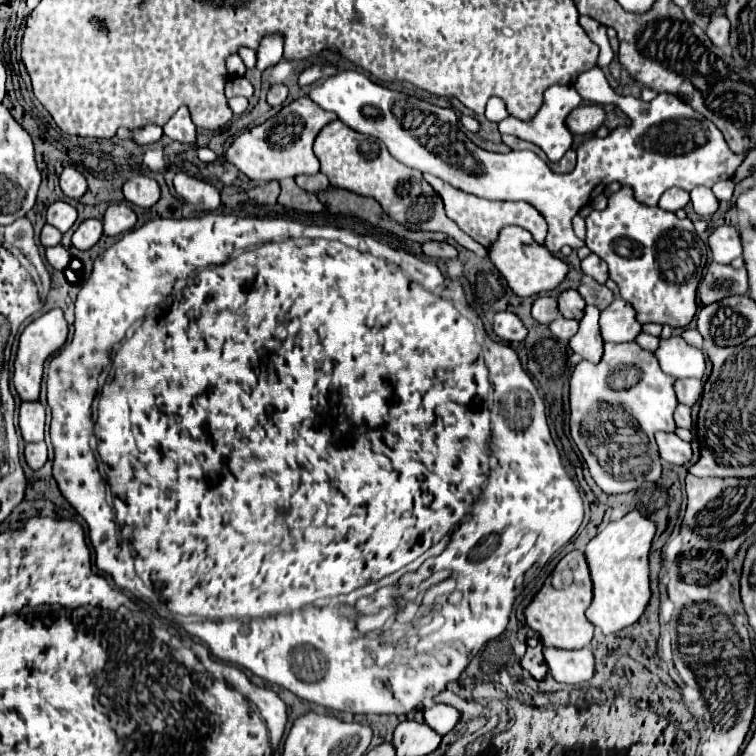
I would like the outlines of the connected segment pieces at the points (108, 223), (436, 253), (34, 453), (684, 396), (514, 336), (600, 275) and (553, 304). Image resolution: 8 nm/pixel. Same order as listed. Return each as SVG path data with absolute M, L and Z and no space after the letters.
M110 204L104 214L104 234L118 236L132 230L136 224L136 214L126 204Z
M426 242L422 250L430 258L456 258L458 256L458 250L448 242Z
M44 442L26 444L26 448L24 448L24 458L26 458L26 464L28 464L32 470L40 470L40 468L46 464L46 460L48 460L46 444L44 444Z
M686 378L686 380L676 380L676 394L678 394L678 400L682 404L686 404L688 408L696 406L700 402L700 396L702 396L702 390L704 390L704 382L696 380L696 378Z
M498 312L494 316L494 332L508 342L522 342L528 334L522 320L512 312Z
M590 254L582 260L582 272L592 276L598 284L604 284L608 280L608 268L606 262L602 258L598 258L596 254Z
M542 296L534 302L532 306L532 316L540 322L540 324L552 324L554 318L560 316L560 310L558 310L558 302L550 296Z

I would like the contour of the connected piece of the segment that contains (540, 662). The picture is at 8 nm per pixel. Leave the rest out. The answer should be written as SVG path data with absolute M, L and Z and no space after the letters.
M534 642L528 646L524 658L522 658L522 668L528 670L536 680L542 680L548 672L548 664L542 656L542 644L540 642Z

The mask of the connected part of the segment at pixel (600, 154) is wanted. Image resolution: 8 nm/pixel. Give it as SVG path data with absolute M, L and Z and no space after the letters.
M344 70L330 76L324 84L314 86L308 96L320 108L336 112L352 130L382 140L398 162L414 170L434 174L478 198L524 200L532 204L548 222L544 246L554 254L560 252L562 246L584 246L572 230L572 218L582 206L602 194L610 182L632 186L634 196L642 204L656 206L664 190L674 186L688 192L694 186L712 188L720 178L730 180L742 162L742 156L728 148L722 132L674 94L658 94L652 102L628 96L622 110L630 116L630 124L618 126L606 138L588 136L576 148L578 164L570 174L554 174L530 150L512 150L508 154L486 152L472 144L458 128L454 110L384 88L358 70Z

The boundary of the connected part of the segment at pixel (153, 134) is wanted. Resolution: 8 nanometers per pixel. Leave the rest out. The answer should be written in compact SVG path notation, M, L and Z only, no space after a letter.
M154 124L138 128L138 130L128 130L128 128L118 130L118 138L132 138L138 144L152 144L152 142L160 140L160 136L162 136L162 128L154 126Z

